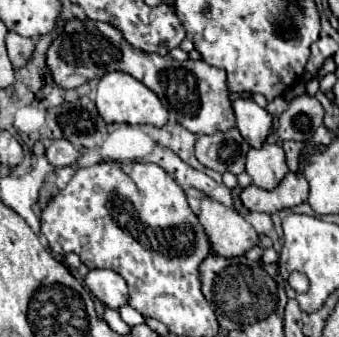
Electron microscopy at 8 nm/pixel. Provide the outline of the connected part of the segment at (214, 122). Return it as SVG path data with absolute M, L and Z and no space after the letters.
M79 18L67 20L59 36L51 42L45 60L51 78L53 82L57 82L59 88L73 90L93 80L95 76L101 78L107 72L119 70L133 74L133 78L149 86L149 90L153 90L161 98L163 106L169 110L169 116L193 134L215 134L235 126L235 114L231 108L229 90L225 82L227 76L223 68L209 66L203 60L177 62L169 56L147 54L143 50L133 48L123 38L123 34L111 24Z

